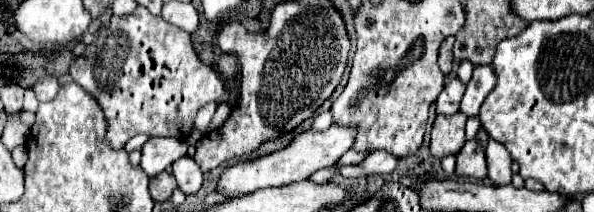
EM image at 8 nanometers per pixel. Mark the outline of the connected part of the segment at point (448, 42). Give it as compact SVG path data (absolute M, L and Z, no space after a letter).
M447 36L441 44L441 52L439 52L439 66L441 66L441 72L443 74L449 74L451 72L451 64L453 64L453 54L451 54L451 48L453 48L453 42L455 38L453 36Z

